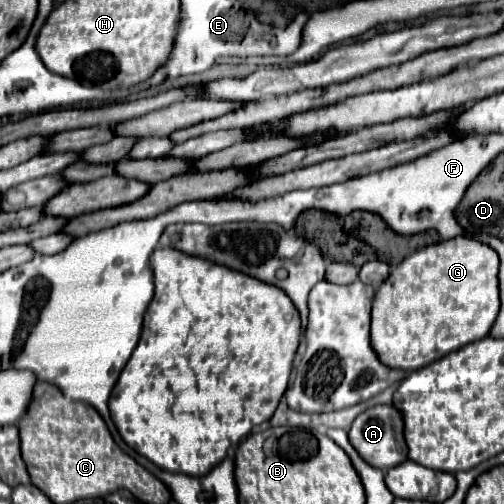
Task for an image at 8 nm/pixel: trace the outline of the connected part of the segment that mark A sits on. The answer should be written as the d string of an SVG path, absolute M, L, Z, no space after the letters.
M376 405L358 415L350 427L348 437L360 457L376 469L388 471L390 467L396 467L408 459L408 447L402 435L402 417L400 411L396 411L392 405Z

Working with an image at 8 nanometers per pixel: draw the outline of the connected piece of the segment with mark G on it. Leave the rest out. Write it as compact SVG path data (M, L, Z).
M462 235L424 247L406 257L396 267L396 271L392 271L392 275L382 283L382 287L376 291L374 297L370 345L376 351L378 359L392 369L414 371L462 345L486 337L500 311L498 281L496 281L498 265L500 259L494 249L490 249L486 243Z

